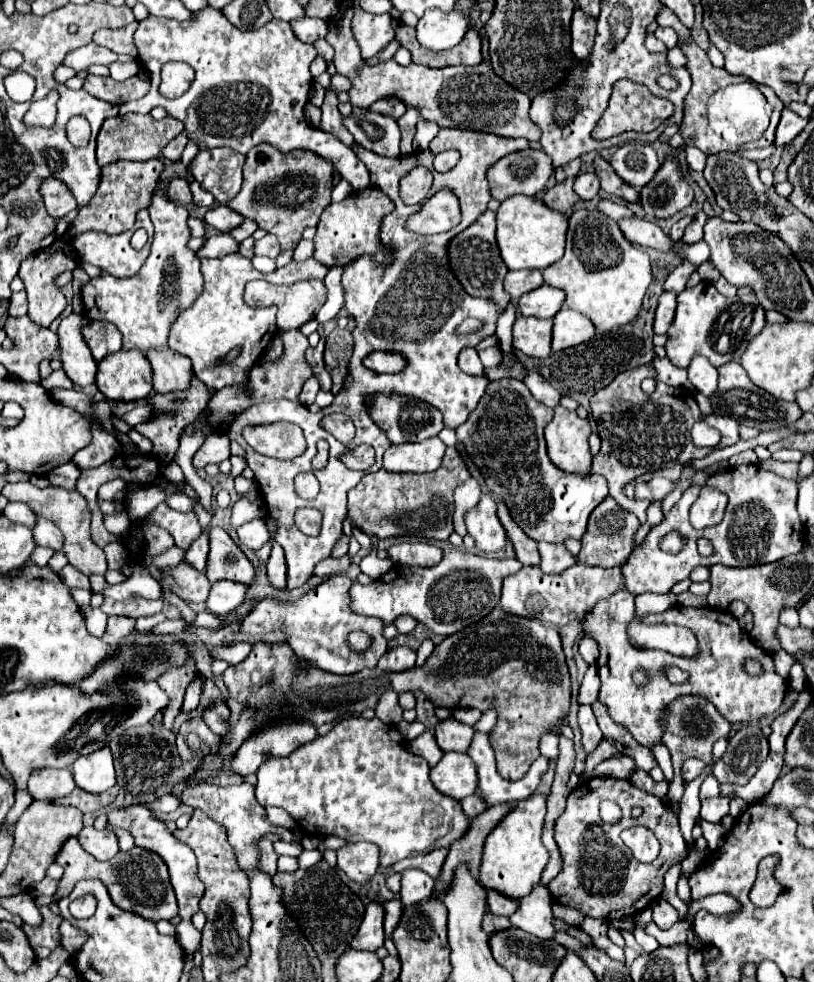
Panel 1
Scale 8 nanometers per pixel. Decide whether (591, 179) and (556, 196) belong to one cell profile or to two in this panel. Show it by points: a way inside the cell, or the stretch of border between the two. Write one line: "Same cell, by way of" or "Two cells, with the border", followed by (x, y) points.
Two cells, with the border (575, 178), (573, 189), (575, 190), (575, 193), (580, 197), (581, 201)

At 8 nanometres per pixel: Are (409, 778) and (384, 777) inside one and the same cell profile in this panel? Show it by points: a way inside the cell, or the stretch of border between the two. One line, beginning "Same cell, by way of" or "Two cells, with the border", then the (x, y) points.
Same cell, by way of (397, 780)

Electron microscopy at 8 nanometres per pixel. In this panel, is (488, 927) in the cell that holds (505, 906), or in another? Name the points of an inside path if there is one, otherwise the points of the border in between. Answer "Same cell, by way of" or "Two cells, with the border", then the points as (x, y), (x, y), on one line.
Two cells, with the border (487, 905), (489, 906), (491, 913), (509, 918)

